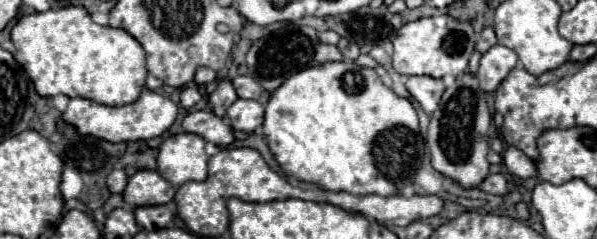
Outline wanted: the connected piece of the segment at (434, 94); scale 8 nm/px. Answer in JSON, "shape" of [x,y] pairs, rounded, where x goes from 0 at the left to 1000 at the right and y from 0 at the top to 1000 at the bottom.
{"shape":[[[685,318],[678,360],[715,477],[725,477],[732,460],[735,418],[745,385],[742,335],[722,318]]]}

